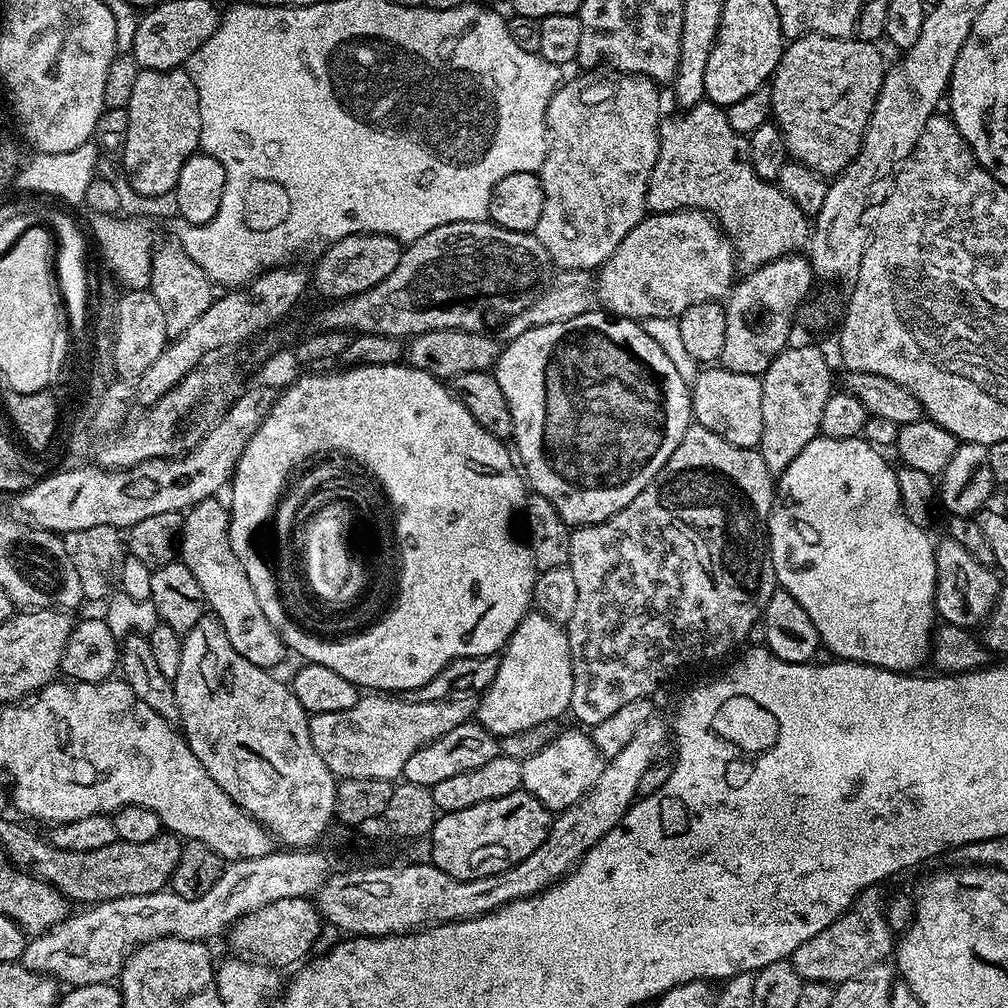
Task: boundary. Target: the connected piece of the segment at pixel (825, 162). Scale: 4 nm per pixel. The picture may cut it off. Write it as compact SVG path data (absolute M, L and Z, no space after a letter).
M818 34L800 36L785 47L770 81L771 119L780 128L789 157L795 163L804 164L820 176L832 178L843 172L856 157L886 71L886 63L876 47L875 43L859 38L836 40L833 36Z

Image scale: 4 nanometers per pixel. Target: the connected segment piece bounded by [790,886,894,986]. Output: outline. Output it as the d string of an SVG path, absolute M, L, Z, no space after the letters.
M876 886L865 888L848 911L830 922L822 934L814 934L814 938L802 942L802 946L792 952L790 959L801 980L835 986L854 978L854 974L862 974L862 970L870 970L870 966L885 963L893 955L894 933L887 924L886 904L883 899L880 901L880 890Z

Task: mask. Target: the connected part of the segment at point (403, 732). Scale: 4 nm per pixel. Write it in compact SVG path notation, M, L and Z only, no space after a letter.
M364 694L357 704L350 706L350 710L338 710L334 714L318 714L309 719L310 742L314 742L314 750L322 762L326 762L332 775L345 780L390 780L395 781L403 777L404 767L414 754L414 750L422 750L434 738L442 738L454 726L467 724L473 719L478 707L477 697L453 694L446 700L438 702L410 702L407 698L397 698L392 694Z

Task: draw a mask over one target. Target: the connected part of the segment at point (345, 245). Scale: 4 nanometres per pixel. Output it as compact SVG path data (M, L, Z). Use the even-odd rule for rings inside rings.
M359 232L341 240L331 241L324 250L316 264L316 273L311 273L310 280L314 288L325 296L325 301L335 302L378 286L382 278L386 278L397 268L402 244L394 236Z

